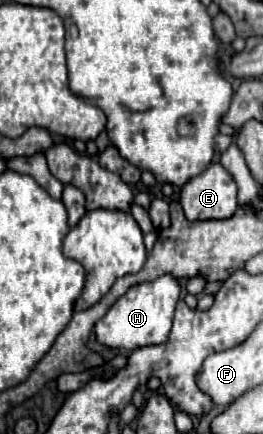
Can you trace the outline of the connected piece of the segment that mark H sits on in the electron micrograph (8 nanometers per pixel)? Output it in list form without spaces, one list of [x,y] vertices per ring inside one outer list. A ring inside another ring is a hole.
[[[163,274],[151,282],[131,286],[109,308],[109,312],[95,324],[97,342],[101,342],[109,348],[127,348],[127,350],[165,342],[171,332],[173,312],[175,312],[175,304],[179,300],[179,294],[181,294],[181,284],[171,274]]]

